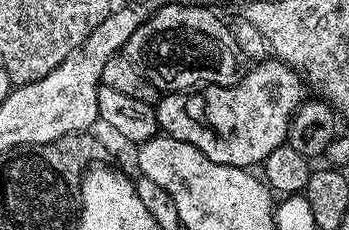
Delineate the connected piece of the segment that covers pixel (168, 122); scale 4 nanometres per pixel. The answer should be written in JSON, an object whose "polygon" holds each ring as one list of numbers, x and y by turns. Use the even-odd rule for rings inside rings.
{"polygon":[[276,57,258,62,254,67,257,67,254,71,249,71,246,75,244,72,227,87,206,85,184,93,162,94,155,104,158,128,175,141,187,141,187,145,195,145,195,149,199,149,203,157,211,157,211,161,219,165,253,169,256,168,256,163,257,166,264,164,270,153,286,146,291,117,306,98,307,87,292,67,288,67]]}

